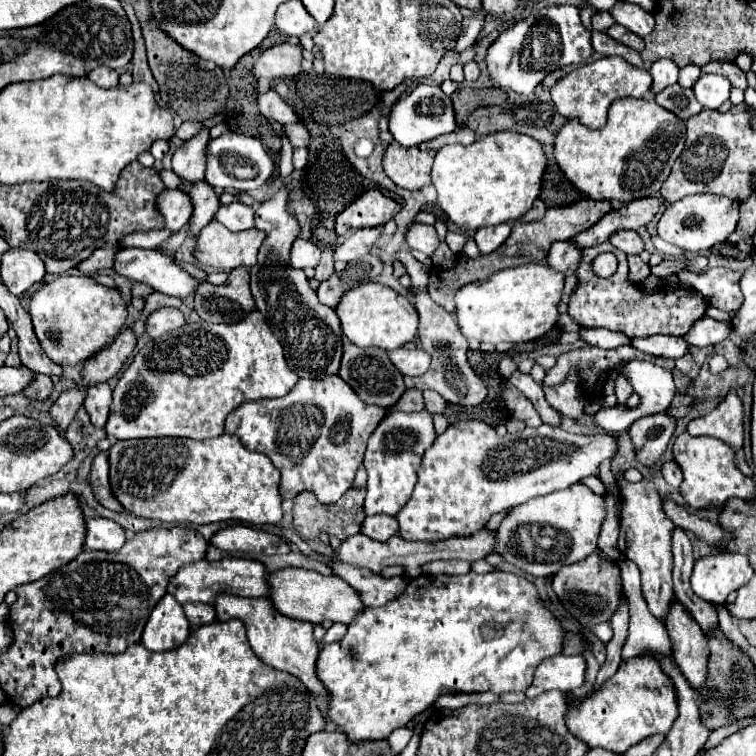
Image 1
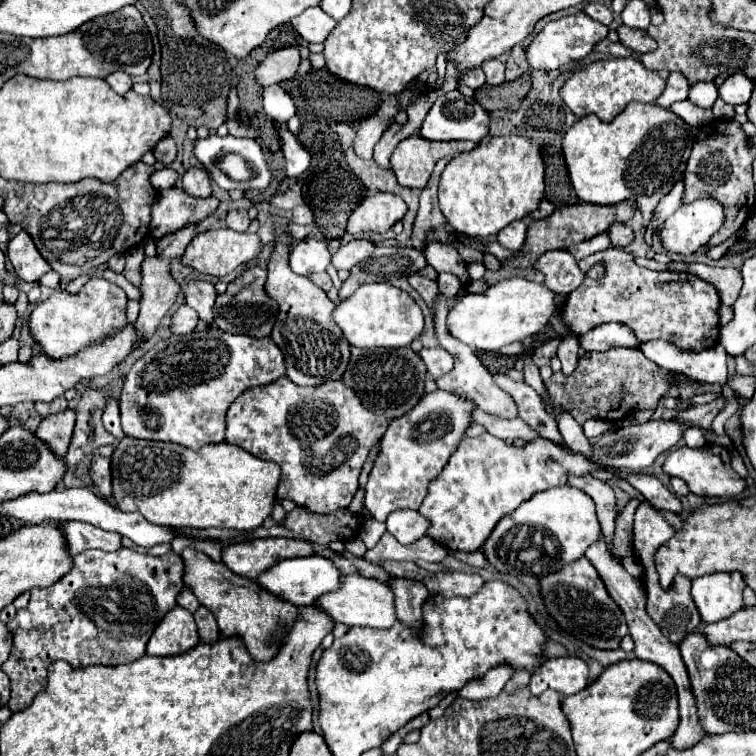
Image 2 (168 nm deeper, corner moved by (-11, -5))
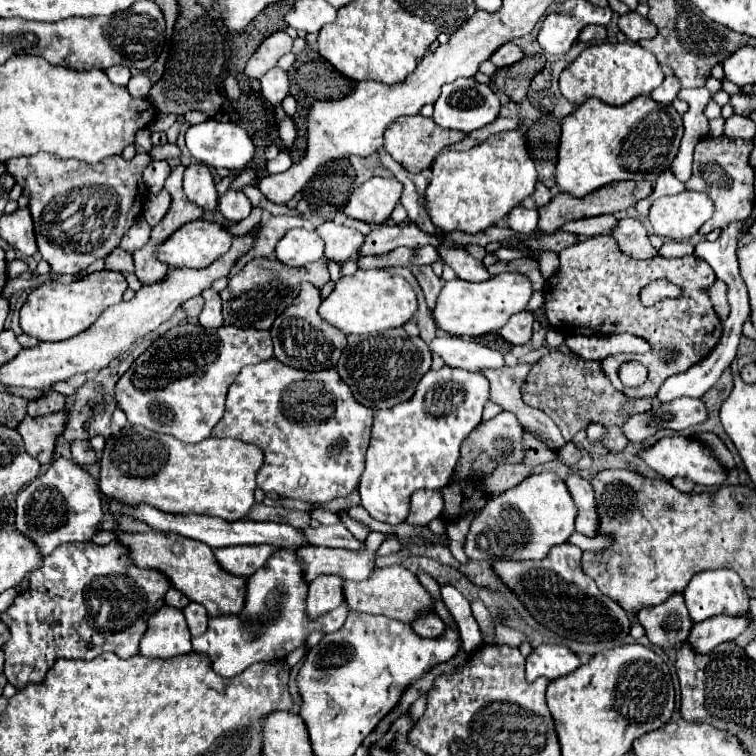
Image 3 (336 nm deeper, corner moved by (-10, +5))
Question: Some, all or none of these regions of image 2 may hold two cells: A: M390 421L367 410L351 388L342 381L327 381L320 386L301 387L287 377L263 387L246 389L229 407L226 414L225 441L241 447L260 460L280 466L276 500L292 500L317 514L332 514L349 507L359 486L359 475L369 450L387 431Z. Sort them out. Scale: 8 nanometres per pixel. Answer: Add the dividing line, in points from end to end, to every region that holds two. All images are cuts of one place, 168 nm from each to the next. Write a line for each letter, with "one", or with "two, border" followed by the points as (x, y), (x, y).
A: one

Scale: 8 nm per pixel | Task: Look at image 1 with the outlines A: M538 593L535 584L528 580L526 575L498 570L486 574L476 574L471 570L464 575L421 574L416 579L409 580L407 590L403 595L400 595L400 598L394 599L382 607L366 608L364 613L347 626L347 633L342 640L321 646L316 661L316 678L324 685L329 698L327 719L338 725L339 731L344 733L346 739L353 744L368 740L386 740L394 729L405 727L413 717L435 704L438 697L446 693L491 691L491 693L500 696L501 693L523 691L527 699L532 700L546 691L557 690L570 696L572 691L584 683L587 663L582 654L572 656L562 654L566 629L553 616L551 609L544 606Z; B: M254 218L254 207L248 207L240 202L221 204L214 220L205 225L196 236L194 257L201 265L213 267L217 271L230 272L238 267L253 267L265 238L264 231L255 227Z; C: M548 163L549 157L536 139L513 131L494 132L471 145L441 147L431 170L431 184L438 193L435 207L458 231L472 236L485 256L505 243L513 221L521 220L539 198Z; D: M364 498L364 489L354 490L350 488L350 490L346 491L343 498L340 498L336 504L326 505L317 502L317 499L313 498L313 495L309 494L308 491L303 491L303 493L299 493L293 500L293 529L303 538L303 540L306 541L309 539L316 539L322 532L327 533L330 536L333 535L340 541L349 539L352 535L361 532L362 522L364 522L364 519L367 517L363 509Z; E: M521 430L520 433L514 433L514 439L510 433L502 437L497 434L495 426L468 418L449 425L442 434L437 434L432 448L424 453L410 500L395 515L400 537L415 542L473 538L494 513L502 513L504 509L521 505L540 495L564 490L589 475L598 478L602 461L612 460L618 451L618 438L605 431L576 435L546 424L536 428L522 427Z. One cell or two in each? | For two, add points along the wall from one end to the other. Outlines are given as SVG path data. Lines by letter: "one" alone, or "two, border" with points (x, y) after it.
A: two, border (561, 654), (558, 653), (544, 658), (534, 669), (531, 683), (524, 691)
B: two, border (214, 219), (232, 231), (254, 227)
C: two, border (511, 223), (506, 221), (480, 226), (471, 235)
D: one
E: one

